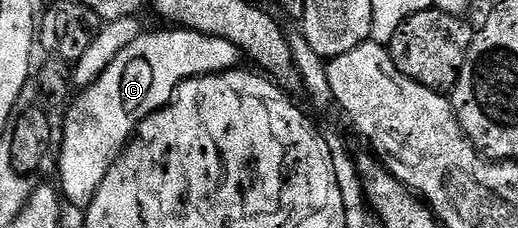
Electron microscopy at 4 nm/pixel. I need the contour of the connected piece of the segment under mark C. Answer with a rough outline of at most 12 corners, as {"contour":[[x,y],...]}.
{"contour":[[145,31],[67,105],[59,191],[87,209],[183,80],[241,67],[234,42]]}

